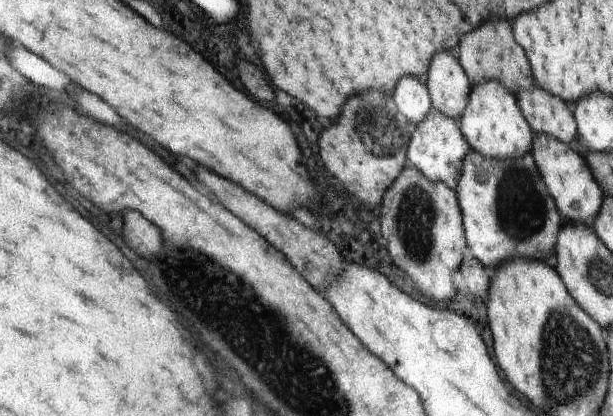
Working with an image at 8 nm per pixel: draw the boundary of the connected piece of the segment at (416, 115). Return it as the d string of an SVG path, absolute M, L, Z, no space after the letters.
M406 77L398 83L398 91L394 91L394 101L398 103L398 111L402 117L414 127L425 121L433 105L422 78Z

